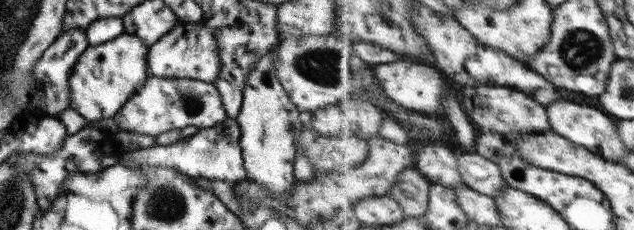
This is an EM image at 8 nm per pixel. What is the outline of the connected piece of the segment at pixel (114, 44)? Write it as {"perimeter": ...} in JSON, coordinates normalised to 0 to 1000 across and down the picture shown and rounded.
{"perimeter":[[[197,139],[159,191],[139,191],[112,291],[104,348],[107,470],[129,504],[139,539],[177,513],[235,330],[229,261],[232,213],[224,174]]]}

